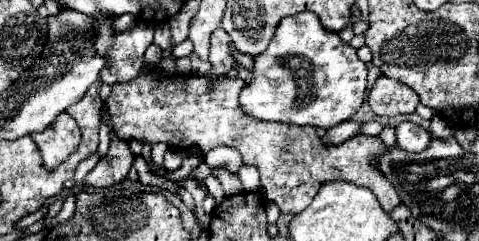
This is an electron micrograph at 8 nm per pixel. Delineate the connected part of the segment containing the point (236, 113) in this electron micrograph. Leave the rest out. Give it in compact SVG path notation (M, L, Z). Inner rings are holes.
M223 28L211 36L208 60L211 72L207 76L185 76L185 80L131 80L113 84L111 96L107 98L107 112L111 116L115 136L123 142L139 140L149 146L163 142L177 150L197 148L201 154L207 154L217 146L237 148L243 162L259 170L265 198L277 204L283 214L303 212L313 202L319 188L327 182L369 186L385 212L391 212L401 204L393 184L379 168L375 168L375 160L389 152L378 137L360 134L341 145L323 144L315 128L265 122L245 114L239 104L239 94L245 82L241 78L225 76L233 70L237 60L233 56L231 36ZM213 78L217 78L215 86L211 84Z

